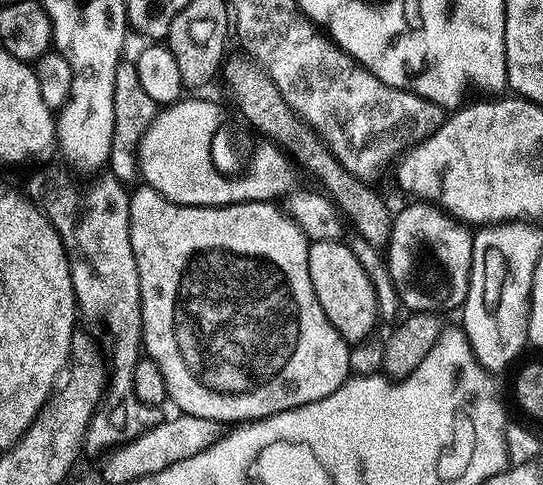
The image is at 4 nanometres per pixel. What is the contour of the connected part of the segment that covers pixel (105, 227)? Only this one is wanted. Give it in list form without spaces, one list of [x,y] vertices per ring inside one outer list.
[[[52,167],[33,171],[36,173],[28,180],[26,195],[44,211],[62,238],[77,309],[92,320],[101,320],[112,335],[108,387],[86,430],[83,446],[87,455],[89,452],[92,456],[103,457],[153,428],[162,416],[160,408],[138,402],[134,394],[134,366],[142,358],[140,271],[130,246],[130,210],[134,204],[128,201],[125,181],[111,174],[101,175],[93,188],[83,192],[72,181],[73,173],[67,167]]]

